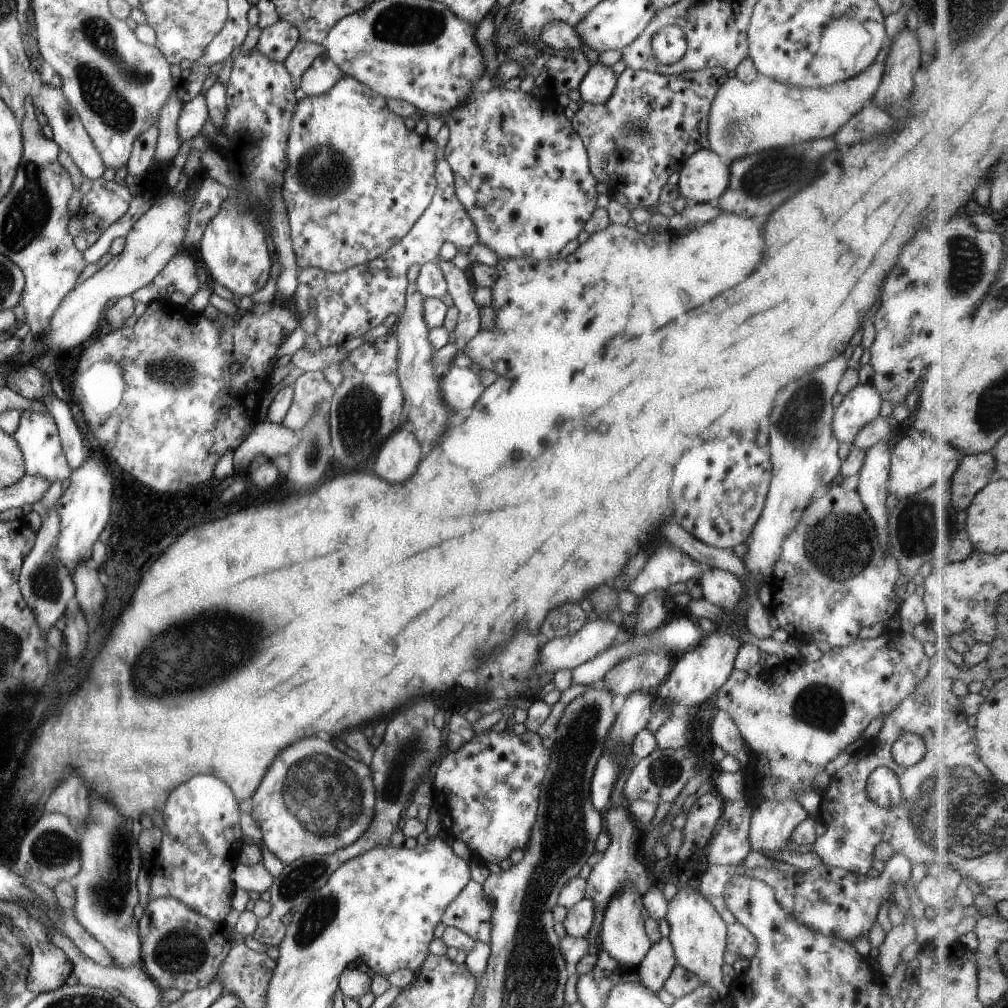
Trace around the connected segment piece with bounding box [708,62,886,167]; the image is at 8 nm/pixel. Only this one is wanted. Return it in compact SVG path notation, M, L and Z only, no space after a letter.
M885 62L873 63L849 80L821 88L804 88L777 82L759 73L752 82L728 78L714 96L708 118L708 147L730 167L736 158L796 144L802 140L834 137L862 108L871 104L884 78Z

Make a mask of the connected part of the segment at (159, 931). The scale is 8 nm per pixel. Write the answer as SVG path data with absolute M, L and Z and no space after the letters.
M156 898L149 900L144 915L135 924L140 934L140 962L147 976L160 989L176 989L184 993L212 983L216 970L222 966L228 956L232 944L236 941L235 928L225 923L212 922L202 914L198 914L176 898Z

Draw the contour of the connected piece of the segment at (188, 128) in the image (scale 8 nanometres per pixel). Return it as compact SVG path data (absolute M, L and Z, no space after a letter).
M202 89L193 100L183 106L178 122L176 122L180 144L195 138L208 120L209 114L204 96L206 96L206 90Z

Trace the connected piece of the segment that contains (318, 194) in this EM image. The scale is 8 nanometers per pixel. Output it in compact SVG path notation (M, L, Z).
M344 75L328 92L318 94L318 96L301 96L296 104L294 116L292 116L292 126L290 126L290 136L288 136L288 168L286 168L286 176L284 176L282 200L284 200L286 214L288 214L291 240L300 270L315 267L325 272L338 273L349 270L352 266L371 262L387 252L388 248L400 242L412 229L418 218L422 216L422 212L430 205L437 188L435 178L436 144L433 144L433 140L429 137L420 136L414 128L408 129L403 117L389 110L386 100L386 97L377 94L372 88L361 84L352 76Z

